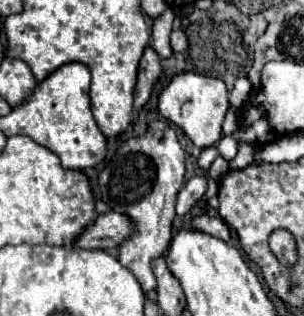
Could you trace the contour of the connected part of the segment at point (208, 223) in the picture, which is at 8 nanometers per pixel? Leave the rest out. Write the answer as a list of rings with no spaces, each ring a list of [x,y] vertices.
[[[199,215],[199,217],[191,217],[187,221],[187,225],[191,227],[201,227],[201,231],[209,231],[211,235],[217,235],[223,241],[229,241],[229,233],[231,227],[221,219],[221,217],[209,217],[209,215]]]

